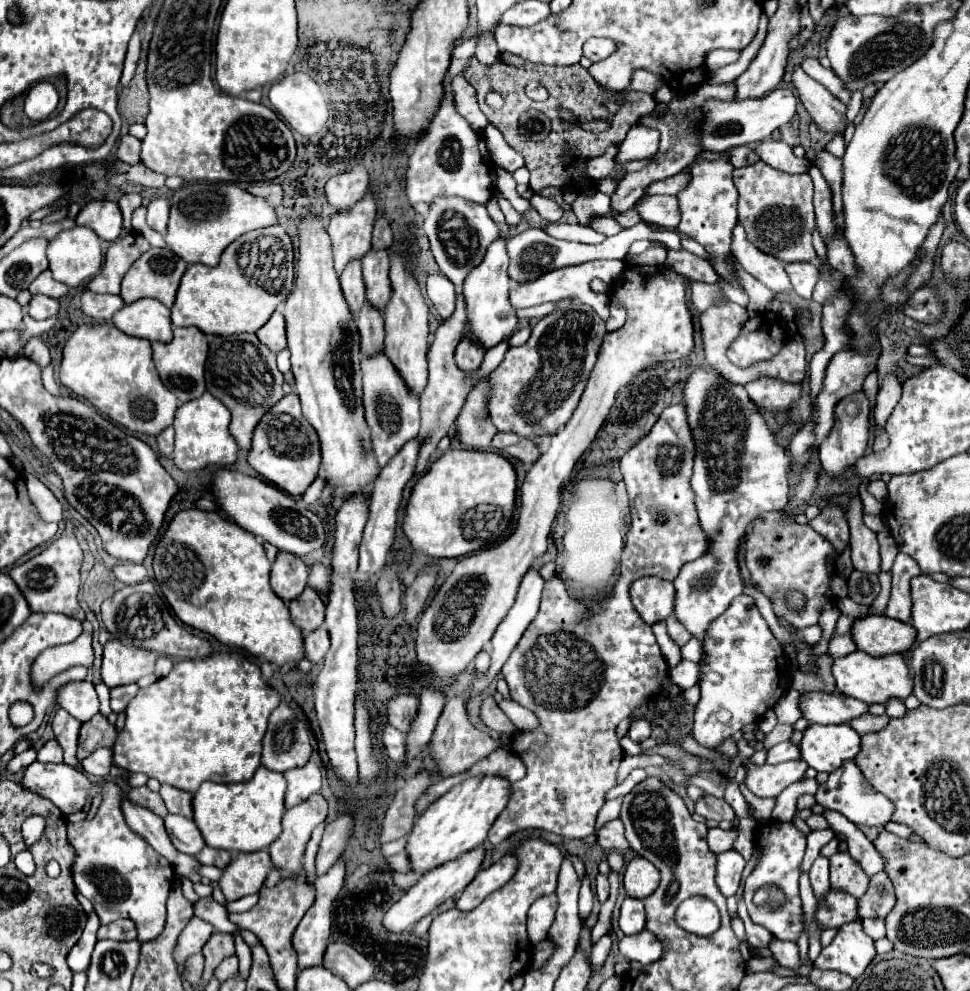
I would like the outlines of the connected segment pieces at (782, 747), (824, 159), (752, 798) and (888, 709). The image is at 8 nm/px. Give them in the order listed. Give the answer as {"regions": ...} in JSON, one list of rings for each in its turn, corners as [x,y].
{"regions":[[[[789,741],[779,743],[779,745],[775,745],[773,749],[767,751],[767,763],[771,763],[771,765],[791,761],[791,759],[799,759],[799,747],[789,743]]],[[[821,151],[815,159],[815,165],[821,169],[823,177],[829,181],[833,189],[833,205],[837,213],[837,223],[843,229],[843,215],[841,215],[841,159],[829,155],[827,151]]],[[[744,783],[740,784],[740,790],[748,803],[753,805],[754,819],[756,821],[767,821],[771,818],[772,811],[776,805],[776,798],[759,798],[755,796]]],[[[891,699],[891,701],[885,703],[885,713],[887,713],[889,717],[903,717],[905,711],[907,711],[907,707],[905,707],[905,703],[899,701],[899,699]]]]}

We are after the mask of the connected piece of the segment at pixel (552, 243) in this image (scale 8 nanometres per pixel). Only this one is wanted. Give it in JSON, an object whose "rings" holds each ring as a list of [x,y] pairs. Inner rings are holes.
{"rings":[[[639,221],[639,225],[633,225],[631,229],[623,229],[619,235],[607,237],[601,245],[585,245],[585,243],[569,243],[569,241],[559,241],[549,237],[547,233],[543,233],[541,229],[525,229],[519,235],[507,239],[507,255],[509,255],[509,279],[517,285],[521,285],[523,281],[533,281],[535,277],[541,277],[543,273],[549,273],[551,269],[563,269],[575,263],[585,263],[591,259],[623,259],[631,247],[633,241],[639,239],[647,239],[647,241],[659,241],[663,245],[667,245],[669,249],[677,247],[681,237],[677,229],[667,229],[667,227],[659,227],[653,229],[649,223]]]}

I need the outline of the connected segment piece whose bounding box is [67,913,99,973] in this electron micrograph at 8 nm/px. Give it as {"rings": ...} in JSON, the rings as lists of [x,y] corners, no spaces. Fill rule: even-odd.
{"rings":[[[91,913],[89,919],[87,919],[87,925],[85,925],[85,931],[83,931],[81,939],[69,951],[67,963],[69,963],[71,971],[75,971],[75,973],[87,971],[87,965],[91,963],[91,953],[93,953],[93,947],[95,947],[95,941],[97,941],[97,937],[95,937],[97,929],[99,929],[99,917],[95,913]]]}

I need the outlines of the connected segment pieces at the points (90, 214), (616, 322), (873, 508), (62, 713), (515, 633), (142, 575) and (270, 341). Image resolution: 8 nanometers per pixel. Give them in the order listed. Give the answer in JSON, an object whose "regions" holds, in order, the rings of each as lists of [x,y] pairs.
{"regions":[[[[109,199],[89,201],[79,211],[75,223],[93,229],[105,241],[115,241],[121,235],[121,209]]],[[[611,301],[611,317],[607,321],[607,331],[619,329],[627,321],[625,315],[627,315],[627,311],[623,309],[623,303],[621,301]]],[[[861,484],[859,487],[859,495],[861,497],[861,503],[863,503],[863,513],[865,515],[879,515],[881,509],[883,509],[883,503],[877,501],[873,495],[869,495],[867,491],[868,484]]],[[[59,709],[55,713],[51,725],[53,725],[55,739],[59,741],[59,745],[65,751],[65,763],[71,765],[71,767],[77,767],[79,765],[79,759],[77,759],[77,743],[79,743],[81,723],[75,717],[71,717],[65,709]]],[[[529,569],[525,573],[515,605],[509,609],[507,617],[501,621],[501,625],[497,627],[497,631],[491,639],[491,645],[489,645],[491,647],[491,667],[489,667],[487,679],[475,679],[473,695],[479,695],[493,681],[493,677],[501,671],[503,663],[507,661],[507,657],[511,655],[511,651],[519,643],[527,625],[535,619],[535,615],[539,611],[543,585],[545,585],[545,581],[541,579],[539,571]]],[[[123,563],[123,565],[117,565],[113,569],[115,577],[125,583],[125,585],[135,585],[135,583],[141,583],[147,579],[147,569],[143,565],[135,565],[135,563]]],[[[275,311],[269,321],[257,331],[257,337],[263,345],[267,345],[273,353],[279,353],[287,347],[287,337],[285,337],[285,317]]]]}

